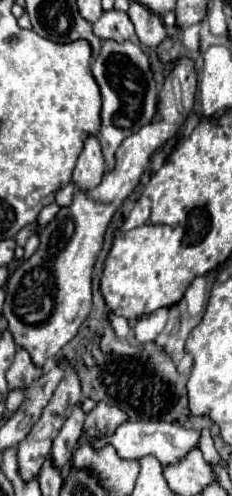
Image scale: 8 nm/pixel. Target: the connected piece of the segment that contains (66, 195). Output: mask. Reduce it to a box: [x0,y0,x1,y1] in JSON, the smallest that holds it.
[55,183,75,207]

